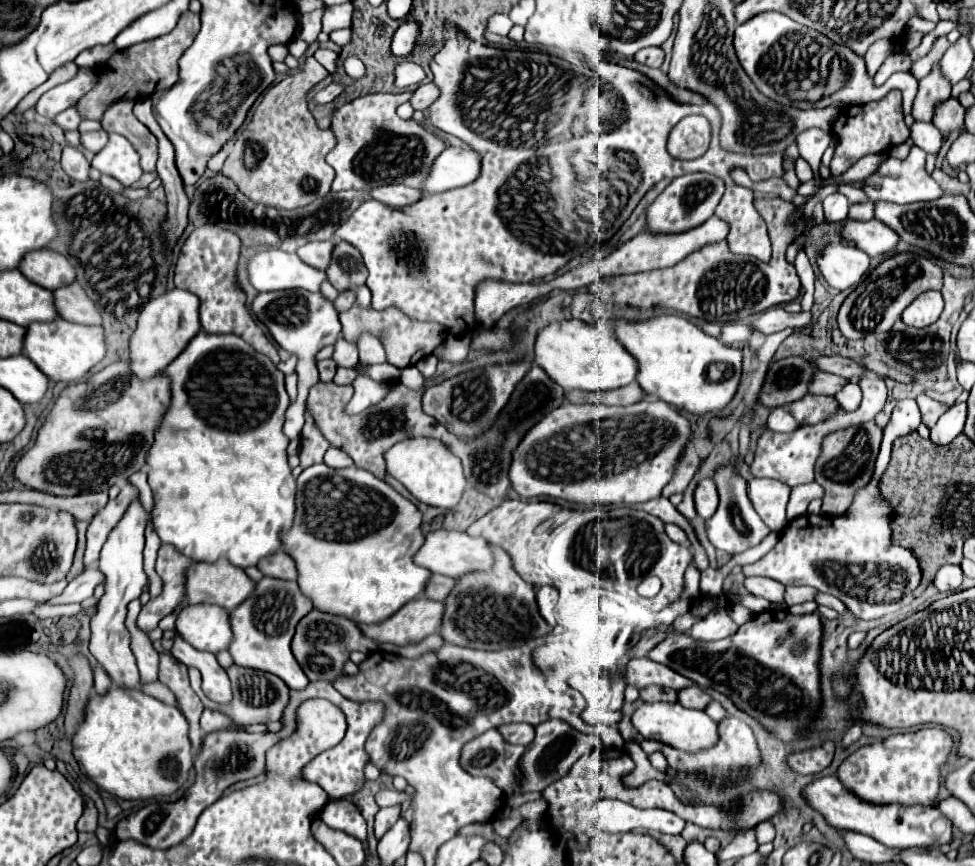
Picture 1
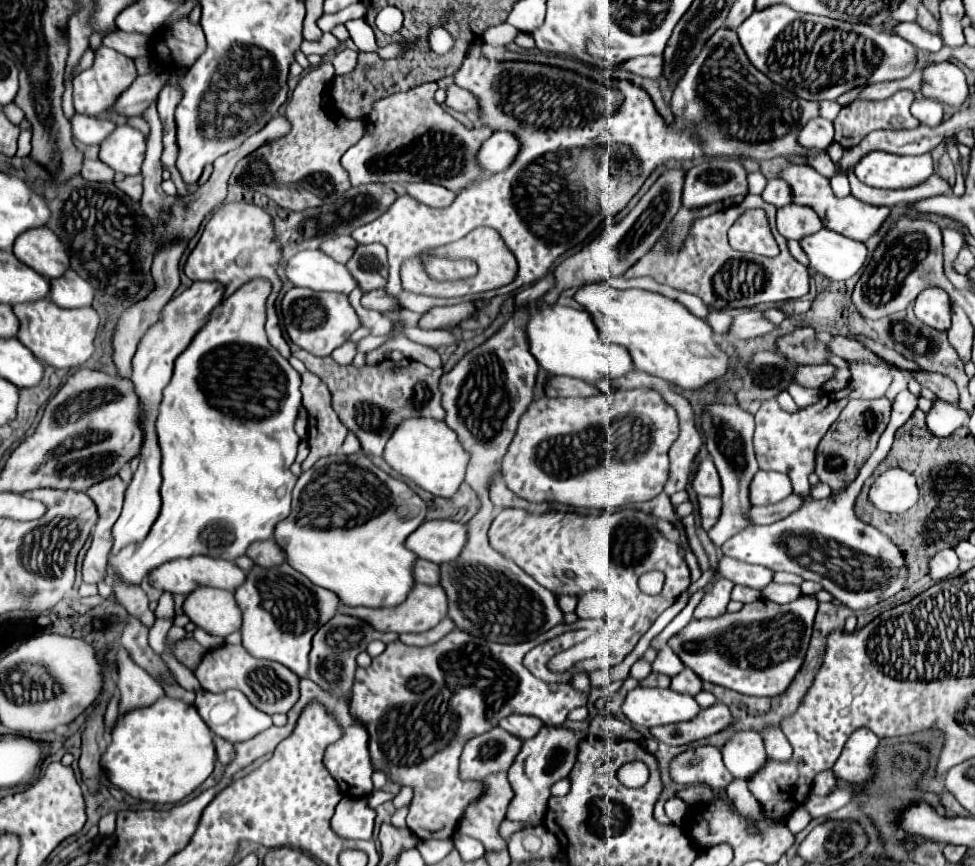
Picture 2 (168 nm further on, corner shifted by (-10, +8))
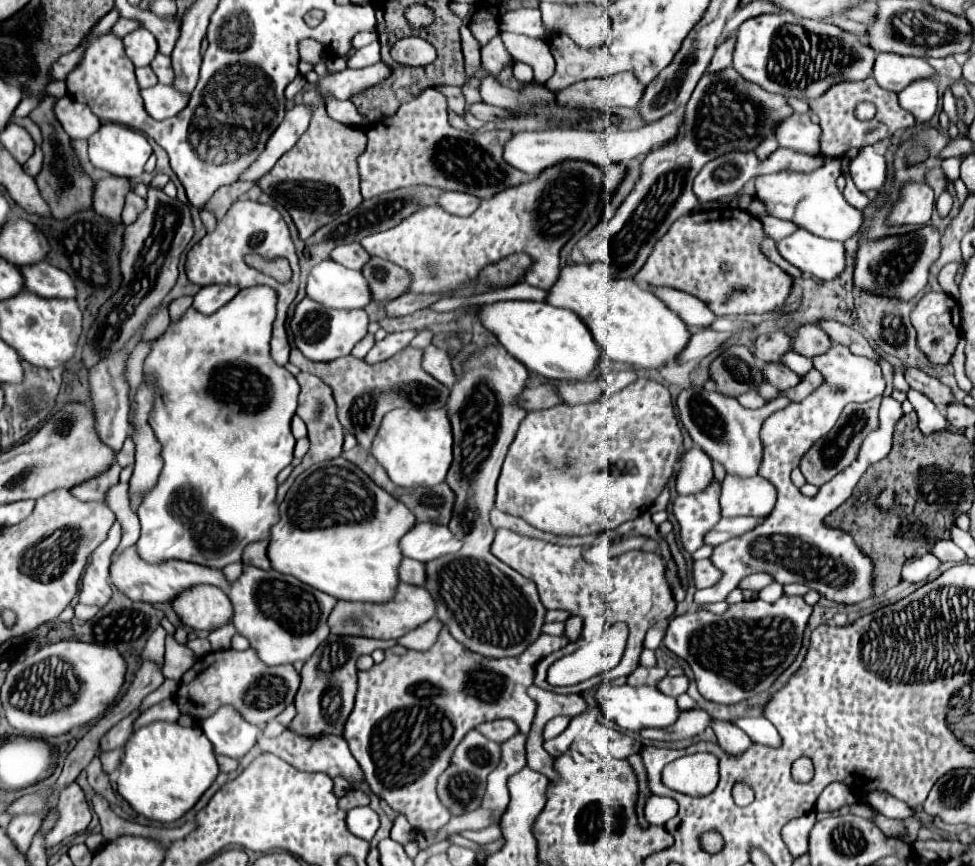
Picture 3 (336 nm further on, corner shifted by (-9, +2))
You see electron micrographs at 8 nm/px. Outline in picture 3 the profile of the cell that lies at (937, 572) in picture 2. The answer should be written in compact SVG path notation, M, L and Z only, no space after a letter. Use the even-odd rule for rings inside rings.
M925 554L925 556L915 556L911 560L905 562L903 566L903 580L913 582L913 584L921 584L927 582L941 566L941 560L933 554Z

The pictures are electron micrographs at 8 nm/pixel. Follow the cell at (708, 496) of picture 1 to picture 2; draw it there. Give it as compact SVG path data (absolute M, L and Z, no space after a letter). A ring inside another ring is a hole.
M704 458L692 478L692 488L696 494L704 494L704 496L720 496L722 494L722 484L720 484L720 476L716 472L716 466L710 458Z

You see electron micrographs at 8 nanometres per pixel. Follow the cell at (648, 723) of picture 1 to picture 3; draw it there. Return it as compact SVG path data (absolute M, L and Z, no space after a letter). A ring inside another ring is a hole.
M603 684L597 692L597 702L601 704L601 710L605 712L605 716L611 722L615 722L617 726L631 730L631 732L639 732L643 728L667 728L673 722L677 722L677 718L681 714L677 700L671 696L665 696L663 692L659 692L653 686L633 688L629 684L623 684L623 686Z

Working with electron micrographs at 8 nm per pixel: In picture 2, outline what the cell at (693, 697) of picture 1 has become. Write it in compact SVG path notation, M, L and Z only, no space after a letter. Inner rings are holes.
M684 668L682 674L676 674L676 676L672 678L672 684L670 684L670 688L672 688L674 692L690 694L690 696L698 694L698 692L702 690L700 686L702 686L702 680L700 680L690 668Z

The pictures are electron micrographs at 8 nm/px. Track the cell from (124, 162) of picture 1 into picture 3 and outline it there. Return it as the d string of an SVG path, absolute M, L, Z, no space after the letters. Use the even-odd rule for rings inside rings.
M103 124L89 138L91 164L113 176L139 178L149 156L151 144L147 138L141 132L121 124Z

